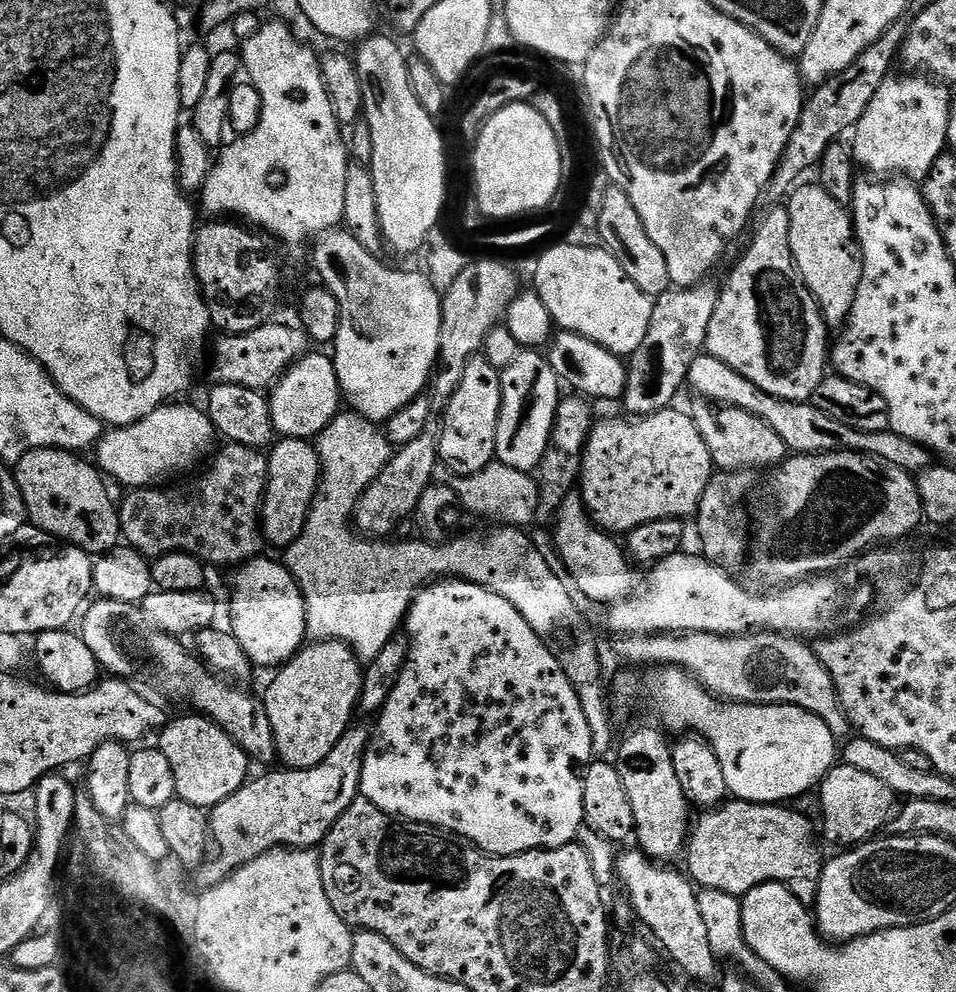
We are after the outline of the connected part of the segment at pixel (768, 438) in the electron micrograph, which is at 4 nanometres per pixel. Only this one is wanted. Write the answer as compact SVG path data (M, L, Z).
M693 399L690 415L694 426L702 434L702 442L706 442L706 450L710 450L710 458L713 465L720 472L743 472L745 470L757 470L756 468L768 468L784 463L790 449L784 445L782 438L762 422L762 418L754 418L754 414L746 414L744 410L737 408L721 407L719 411L707 400Z

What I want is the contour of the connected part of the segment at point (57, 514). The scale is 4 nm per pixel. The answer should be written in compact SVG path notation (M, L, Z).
M36 448L14 465L16 485L20 487L20 496L24 499L24 507L31 523L33 520L42 531L57 536L57 541L72 544L89 554L103 554L121 543L120 514L114 500L112 504L108 497L105 477L91 463L88 465L80 459L84 458L75 452L65 452L59 448Z

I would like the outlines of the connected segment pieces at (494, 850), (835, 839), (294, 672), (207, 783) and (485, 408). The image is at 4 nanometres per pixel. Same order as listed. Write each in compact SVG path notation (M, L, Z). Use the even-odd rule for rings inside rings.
M438 579L421 588L408 605L408 615L402 621L402 628L408 639L408 656L404 659L394 690L375 717L376 728L374 724L368 738L368 749L364 752L360 796L374 802L374 806L388 816L443 830L490 856L517 856L523 852L537 852L539 848L561 848L573 843L584 828L582 782L584 769L594 759L592 739L586 714L582 714L582 704L578 702L578 694L570 678L566 678L557 653L552 653L544 645L547 644L545 637L539 636L530 622L526 622L526 618L522 618L522 614L510 606L510 602L498 598L498 594L482 586L460 579Z
M840 762L824 775L818 785L820 792L820 812L824 815L822 836L832 844L855 846L875 837L879 828L887 825L894 812L894 793L878 778L866 774L863 770L854 770L854 766Z
M321 640L301 648L276 674L262 703L274 730L277 757L289 768L318 766L353 723L364 677L361 661L342 642Z
M203 714L191 715L169 719L159 733L158 747L162 754L166 754L170 770L174 770L177 797L190 802L190 806L210 810L218 802L226 802L226 798L230 798L230 794L234 794L249 779L250 757L213 720Z
M477 354L469 360L462 374L462 382L458 390L450 398L450 402L443 405L444 420L440 429L440 459L444 464L458 476L476 475L488 464L496 460L496 439L498 438L498 414L502 406L502 382L501 371L496 369L485 359L483 355Z

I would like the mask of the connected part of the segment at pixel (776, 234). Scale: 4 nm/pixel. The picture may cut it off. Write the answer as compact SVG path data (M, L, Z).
M772 206L767 209L768 213L760 220L760 225L756 228L756 233L752 236L752 241L748 244L748 249L744 252L744 257L736 264L736 269L728 276L728 281L722 284L720 288L720 301L714 310L714 318L710 318L710 330L706 334L706 342L704 347L707 355L718 358L730 366L730 370L738 370L738 374L742 374L742 378L748 378L754 386L758 386L758 390L762 390L766 394L772 394L774 398L782 398L783 400L802 400L811 401L814 390L818 390L818 386L825 378L830 368L830 336L828 340L829 325L824 322L824 315L820 313L820 307L817 306L816 300L810 294L808 287L800 280L800 274L796 270L796 263L790 254L790 220L787 207Z

